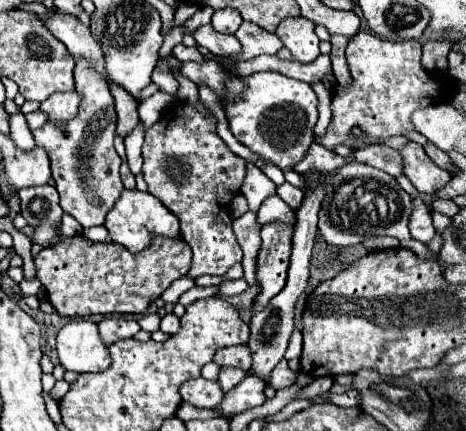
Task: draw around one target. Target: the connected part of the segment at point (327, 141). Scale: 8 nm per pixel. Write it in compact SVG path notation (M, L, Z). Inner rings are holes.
M359 31L355 37L351 37L351 41L347 45L347 65L349 65L349 71L351 71L351 83L337 85L337 89L333 87L333 99L331 99L333 117L331 117L331 123L329 123L325 135L315 139L317 143L327 147L329 151L333 151L335 145L347 145L347 147L363 149L369 143L383 143L385 139L389 139L393 135L407 135L409 131L413 131L411 115L417 109L439 103L439 97L445 95L441 77L429 75L421 65L421 43L419 41L393 43L393 41L385 41L381 37L375 37L371 33ZM353 127L359 127L363 131L363 135L359 139L351 133Z

